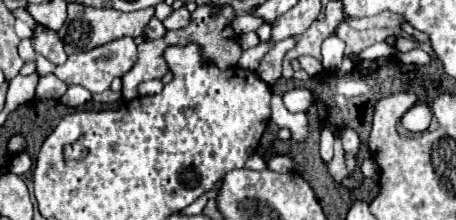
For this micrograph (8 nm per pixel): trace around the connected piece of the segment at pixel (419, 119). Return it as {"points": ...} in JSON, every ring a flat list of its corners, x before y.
{"points":[[422,100,422,102,418,102,412,110,408,110,408,114,404,114,402,126,404,126,406,130,410,130,412,134,420,134,420,132,428,130,430,118,432,118,432,110,430,110,430,106]]}

